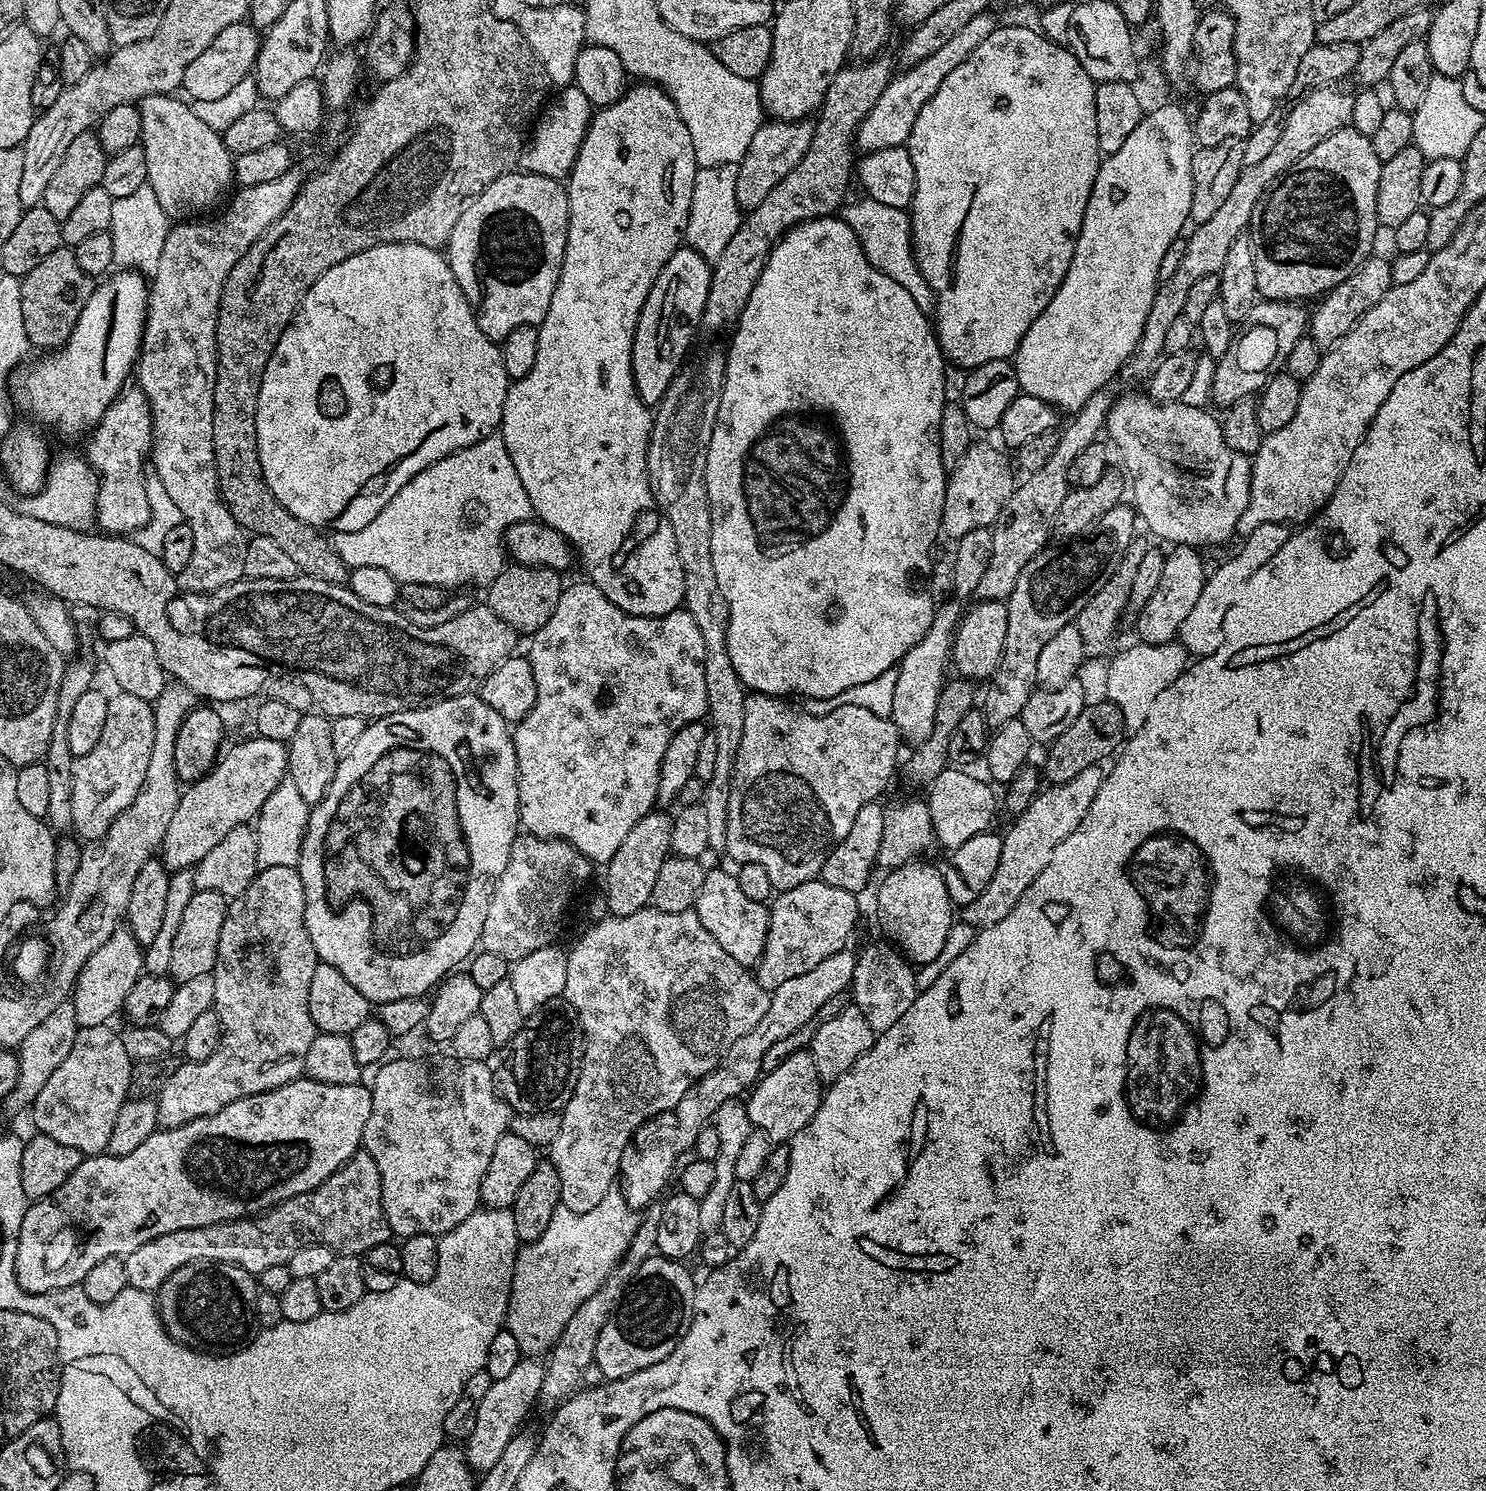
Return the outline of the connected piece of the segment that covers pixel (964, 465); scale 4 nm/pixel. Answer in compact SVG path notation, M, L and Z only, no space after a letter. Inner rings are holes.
M974 442L970 450L962 454L962 462L958 462L958 466L948 472L946 498L940 519L940 527L945 537L952 536L951 539L957 542L972 530L991 529L1002 514L1006 502L1012 497L1014 468L1009 457L1007 460L1003 456L1005 453L999 447L997 448Z

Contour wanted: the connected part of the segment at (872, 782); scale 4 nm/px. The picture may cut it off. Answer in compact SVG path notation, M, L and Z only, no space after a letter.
M761 692L745 695L744 701L746 726L742 729L742 746L738 746L732 771L726 852L736 859L737 865L763 866L766 874L770 874L773 889L802 886L802 882L819 877L833 846L850 834L858 810L879 801L879 796L887 790L892 775L898 772L901 734L891 718L870 714L863 706L837 703L833 712L815 716L788 704L792 702L787 699Z

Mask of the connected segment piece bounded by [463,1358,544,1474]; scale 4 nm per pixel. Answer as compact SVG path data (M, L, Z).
M522 1358L518 1366L507 1378L498 1378L486 1390L482 1402L478 1402L478 1422L474 1425L474 1434L463 1445L464 1459L473 1473L482 1474L498 1462L502 1450L506 1450L506 1442L516 1435L520 1424L528 1416L532 1403L540 1400L542 1378L544 1377L544 1364L536 1358Z

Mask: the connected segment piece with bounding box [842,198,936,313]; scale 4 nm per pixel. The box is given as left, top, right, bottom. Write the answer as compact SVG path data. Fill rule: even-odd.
M867 198L853 199L845 203L842 208L842 219L848 223L850 230L858 234L858 242L870 262L886 278L894 278L922 311L931 313L936 307L936 296L930 290L926 278L922 278L922 270L918 270L916 254L912 251L912 221L909 213L902 208L894 206L885 206L882 202L874 202ZM853 203L853 204L852 204Z

